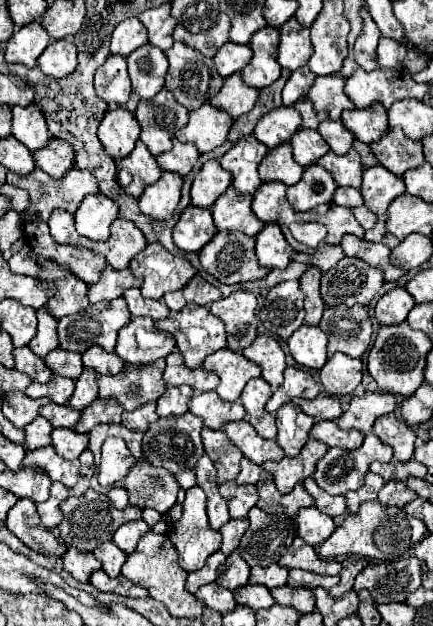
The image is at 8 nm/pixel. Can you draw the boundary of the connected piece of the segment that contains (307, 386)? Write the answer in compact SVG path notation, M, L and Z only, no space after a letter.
M288 366L284 370L284 382L268 400L266 410L276 412L282 404L290 402L292 398L316 398L316 396L318 396L318 384L314 382L314 378L302 368Z

